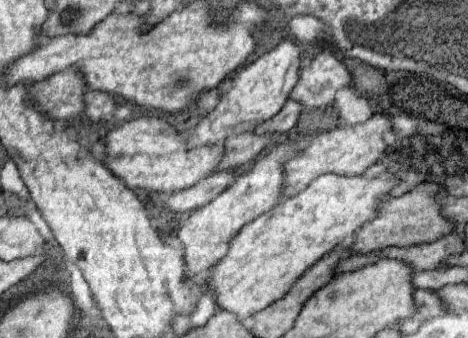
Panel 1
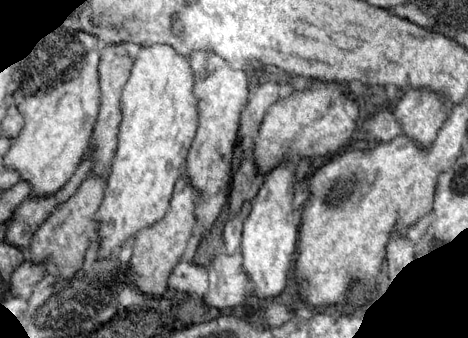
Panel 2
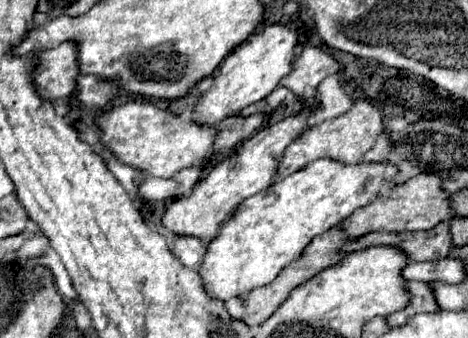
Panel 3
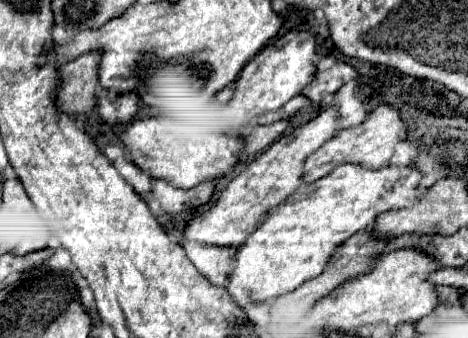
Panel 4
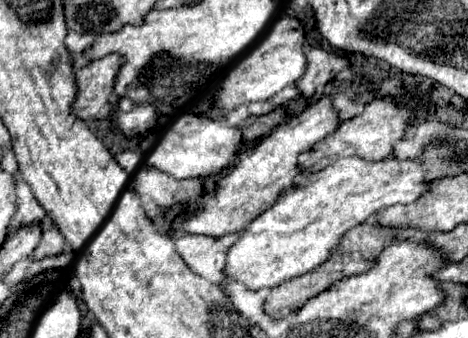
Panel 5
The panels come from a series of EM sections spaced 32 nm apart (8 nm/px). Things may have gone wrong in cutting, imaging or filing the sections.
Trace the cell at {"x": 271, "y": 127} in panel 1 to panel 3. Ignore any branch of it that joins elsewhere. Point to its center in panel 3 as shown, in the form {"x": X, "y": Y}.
{"x": 273, "y": 101}

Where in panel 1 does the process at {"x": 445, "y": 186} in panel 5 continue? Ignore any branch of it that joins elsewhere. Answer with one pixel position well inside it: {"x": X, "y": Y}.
{"x": 411, "y": 219}

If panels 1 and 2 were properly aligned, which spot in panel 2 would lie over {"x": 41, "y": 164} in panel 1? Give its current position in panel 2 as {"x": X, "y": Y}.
{"x": 396, "y": 41}

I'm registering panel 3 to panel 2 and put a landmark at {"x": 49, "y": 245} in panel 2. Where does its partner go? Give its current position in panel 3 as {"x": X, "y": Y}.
{"x": 419, "y": 212}

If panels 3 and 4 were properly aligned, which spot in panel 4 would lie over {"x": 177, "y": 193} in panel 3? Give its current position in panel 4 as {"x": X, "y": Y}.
{"x": 196, "y": 205}

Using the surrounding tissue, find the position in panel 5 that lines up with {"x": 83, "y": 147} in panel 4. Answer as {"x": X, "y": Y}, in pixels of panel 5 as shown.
{"x": 95, "y": 155}

